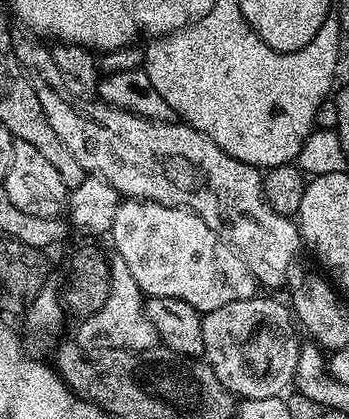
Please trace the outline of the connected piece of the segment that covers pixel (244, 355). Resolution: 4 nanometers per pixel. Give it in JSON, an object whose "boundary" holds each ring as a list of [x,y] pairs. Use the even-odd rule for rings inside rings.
{"boundary":[[[254,296],[247,300],[235,300],[235,304],[223,304],[223,308],[210,310],[201,319],[204,361],[209,363],[215,376],[219,376],[219,384],[223,384],[223,388],[241,400],[263,400],[284,395],[284,390],[293,386],[295,364],[299,362],[299,352],[303,345],[302,339],[297,339],[299,326],[292,309],[286,303],[284,306],[273,298],[261,297]]]}

